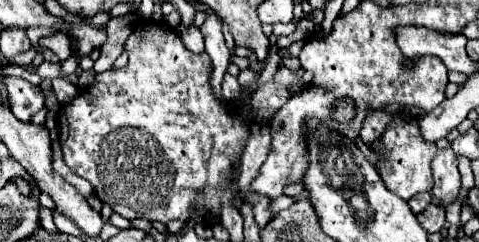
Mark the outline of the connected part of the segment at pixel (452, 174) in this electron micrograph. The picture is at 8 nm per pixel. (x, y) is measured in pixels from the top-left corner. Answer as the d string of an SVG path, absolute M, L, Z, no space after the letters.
M453 150L437 152L433 160L433 178L435 178L435 186L431 194L437 196L445 208L459 200L461 174L457 170L457 154Z

